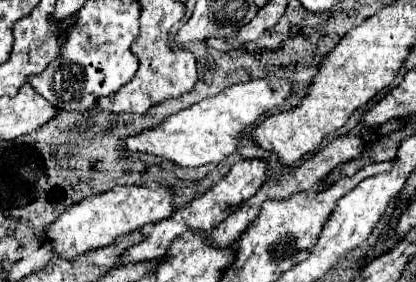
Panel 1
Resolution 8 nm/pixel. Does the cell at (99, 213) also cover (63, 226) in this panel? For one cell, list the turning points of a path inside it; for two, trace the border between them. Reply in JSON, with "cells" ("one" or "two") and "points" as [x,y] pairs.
{"cells":"one","points":[[96,207],[80,215]]}

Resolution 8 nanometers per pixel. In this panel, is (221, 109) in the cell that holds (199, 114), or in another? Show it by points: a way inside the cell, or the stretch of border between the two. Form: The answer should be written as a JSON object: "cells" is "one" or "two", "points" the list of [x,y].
{"cells":"one","points":[[210,115]]}

